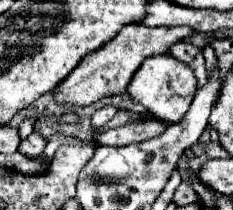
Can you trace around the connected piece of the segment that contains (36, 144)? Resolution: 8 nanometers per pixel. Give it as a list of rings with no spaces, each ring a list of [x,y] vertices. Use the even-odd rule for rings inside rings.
[[[31,133],[25,141],[21,141],[19,145],[19,153],[31,159],[37,159],[45,149],[45,139],[39,133]]]

